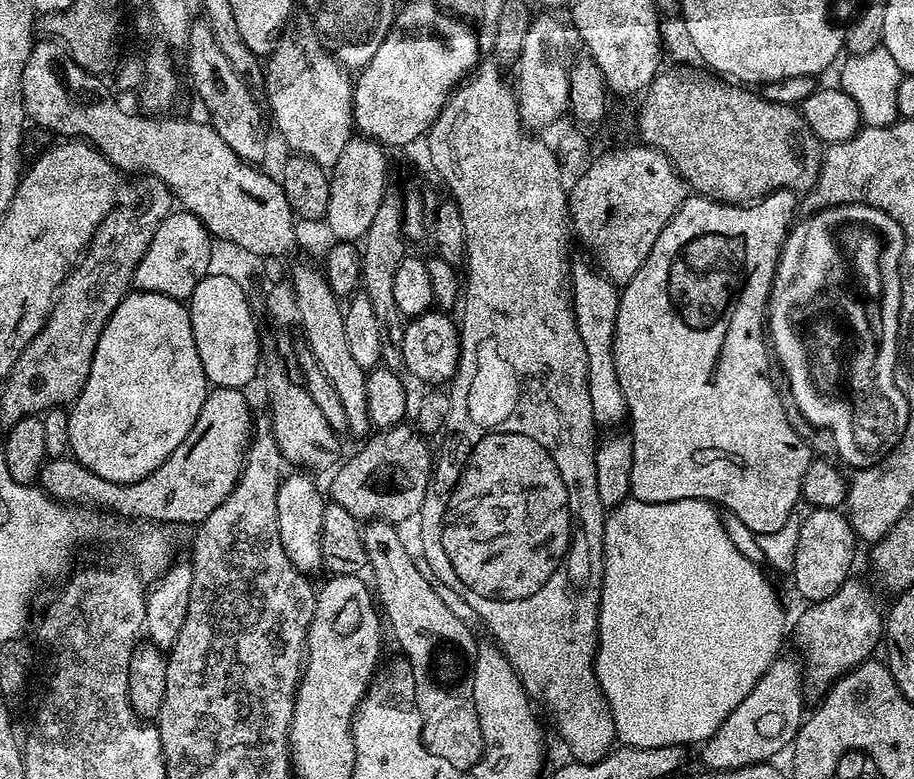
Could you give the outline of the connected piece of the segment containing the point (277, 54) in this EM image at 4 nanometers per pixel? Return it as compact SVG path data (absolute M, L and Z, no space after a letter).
M303 10L297 11L280 31L278 42L267 57L262 89L263 95L268 95L268 108L272 111L272 120L276 123L277 130L284 135L285 142L292 147L291 151L295 155L310 158L329 170L335 166L338 158L342 155L342 150L354 137L353 87L353 77L336 61L335 56L324 45L324 41L316 32L310 14Z

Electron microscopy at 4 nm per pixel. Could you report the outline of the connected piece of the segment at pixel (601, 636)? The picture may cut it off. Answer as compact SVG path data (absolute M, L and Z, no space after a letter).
M629 498L607 513L604 522L604 577L600 587L595 666L596 677L612 711L616 738L621 745L629 748L657 748L671 744L693 746L707 742L734 710L734 706L738 706L738 702L742 702L742 698L754 690L758 678L762 678L772 661L781 655L780 643L784 640L784 612L780 609L780 600L771 582L764 577L764 570L761 565L750 562L750 558L738 554L734 542L730 542L726 534L721 513L707 500L651 504Z

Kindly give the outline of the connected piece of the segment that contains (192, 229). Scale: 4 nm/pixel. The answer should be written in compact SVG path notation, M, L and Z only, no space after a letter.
M183 210L172 213L154 230L154 238L142 258L138 262L138 270L134 281L135 287L142 292L166 294L170 298L184 302L192 295L194 286L209 275L211 248L214 238L206 230L206 226L194 214Z

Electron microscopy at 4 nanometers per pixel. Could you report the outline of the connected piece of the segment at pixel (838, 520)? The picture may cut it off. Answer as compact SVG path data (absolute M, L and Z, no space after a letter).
M814 508L807 513L804 525L796 536L796 553L792 556L792 580L805 596L805 601L815 602L830 598L844 581L849 579L852 559L856 556L858 537L851 519L838 508Z

